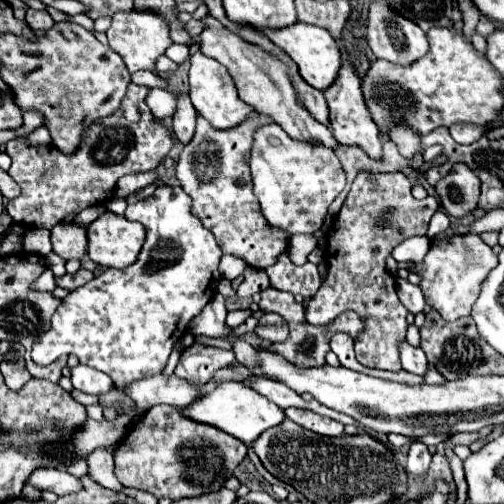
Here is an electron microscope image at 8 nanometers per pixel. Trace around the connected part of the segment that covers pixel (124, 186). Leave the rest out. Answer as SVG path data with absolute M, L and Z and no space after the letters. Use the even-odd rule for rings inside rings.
M141 172L141 174L129 174L129 176L123 176L119 182L117 182L117 188L115 188L115 196L119 198L127 198L129 194L153 184L157 180L157 174L155 172Z

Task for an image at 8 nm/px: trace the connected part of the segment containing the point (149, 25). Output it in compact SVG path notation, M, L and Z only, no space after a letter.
M137 10L117 12L105 34L109 38L109 48L115 50L123 58L131 74L139 70L155 70L157 58L165 54L165 50L173 44L169 38L167 22L159 14L153 14L153 12L137 12Z

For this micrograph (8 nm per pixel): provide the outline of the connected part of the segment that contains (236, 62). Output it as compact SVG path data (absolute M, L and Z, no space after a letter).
M205 16L203 22L205 22L205 30L199 36L199 50L201 50L201 54L215 58L229 70L229 74L233 76L233 82L237 86L239 98L243 98L249 106L253 106L255 112L265 114L273 122L277 122L283 130L287 130L287 134L293 140L323 144L323 146L329 146L331 150L335 150L339 146L339 142L333 138L331 130L327 126L323 126L321 122L317 122L305 110L305 106L301 106L299 94L289 78L287 64L277 60L277 56L261 50L257 44L245 42L245 38L241 38L239 34L229 32L213 16Z

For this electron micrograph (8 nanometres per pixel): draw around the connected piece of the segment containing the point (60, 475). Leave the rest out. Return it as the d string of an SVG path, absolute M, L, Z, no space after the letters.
M63 468L61 470L37 470L29 478L29 484L37 486L39 490L51 490L57 496L65 496L65 494L81 490L81 480L67 474Z

